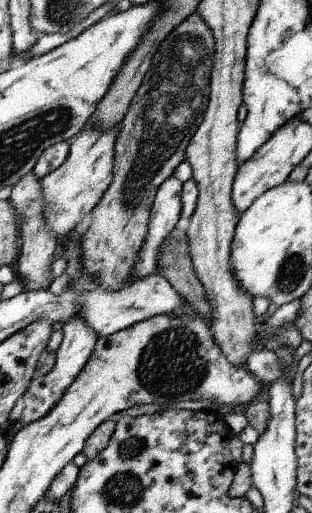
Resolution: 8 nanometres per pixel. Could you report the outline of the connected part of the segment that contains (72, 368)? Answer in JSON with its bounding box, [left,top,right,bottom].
[19,314,98,424]

